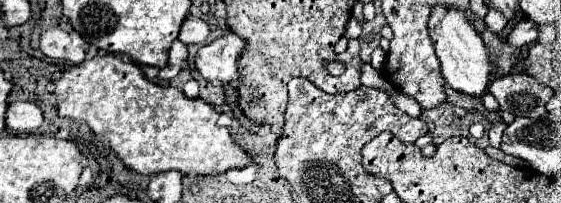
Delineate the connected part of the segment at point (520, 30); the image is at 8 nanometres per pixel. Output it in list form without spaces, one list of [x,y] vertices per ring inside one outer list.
[[[519,20],[517,26],[511,30],[511,34],[507,36],[507,42],[515,48],[521,48],[535,40],[537,40],[537,24],[533,24],[531,20]]]

